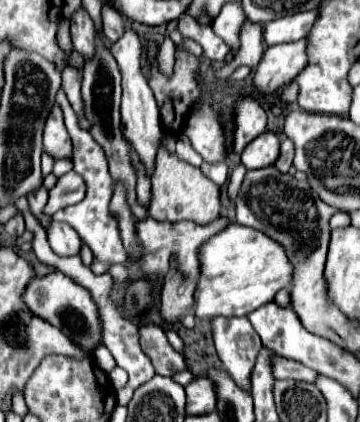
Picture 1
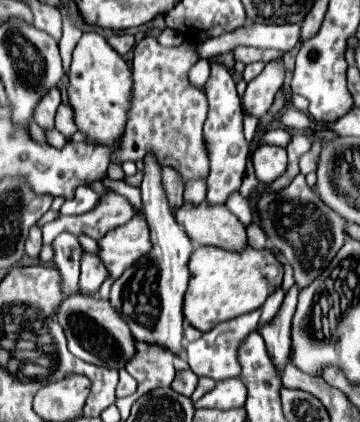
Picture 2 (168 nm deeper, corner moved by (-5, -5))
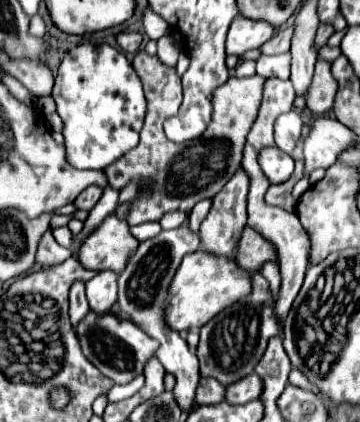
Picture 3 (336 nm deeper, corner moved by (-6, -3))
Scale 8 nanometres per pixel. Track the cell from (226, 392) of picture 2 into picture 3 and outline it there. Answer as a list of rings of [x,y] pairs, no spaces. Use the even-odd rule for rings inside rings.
[[[254,372],[254,374],[250,374],[250,376],[246,376],[226,388],[226,402],[246,404],[246,402],[260,398],[262,390],[264,390],[264,384],[260,382],[260,376]]]

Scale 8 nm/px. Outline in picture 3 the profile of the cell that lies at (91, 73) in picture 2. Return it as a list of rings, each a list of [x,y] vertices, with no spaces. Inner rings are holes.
[[[80,44],[72,48],[64,58],[56,74],[56,84],[52,90],[52,98],[56,102],[56,112],[62,118],[62,136],[66,148],[66,160],[70,166],[78,170],[104,170],[114,164],[128,150],[138,146],[138,134],[142,130],[144,114],[146,114],[146,98],[140,86],[140,78],[128,64],[126,56],[112,48],[110,44]]]

